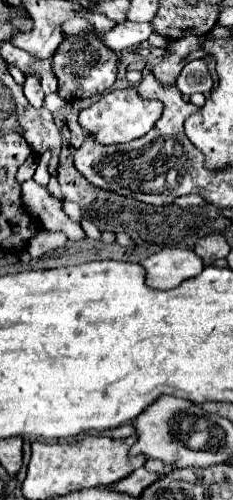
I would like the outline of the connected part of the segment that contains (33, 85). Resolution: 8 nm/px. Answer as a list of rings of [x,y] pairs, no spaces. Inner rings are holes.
[[[29,75],[25,79],[25,85],[23,85],[23,91],[25,91],[25,97],[29,99],[29,103],[35,107],[35,109],[41,109],[43,107],[43,99],[45,99],[45,93],[41,89],[41,81],[33,75]]]

